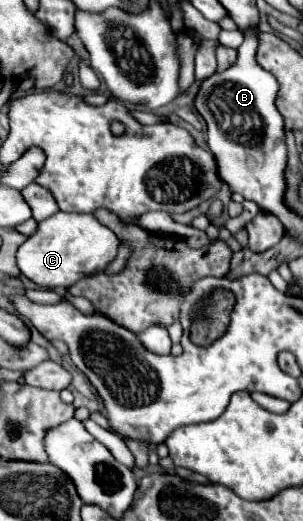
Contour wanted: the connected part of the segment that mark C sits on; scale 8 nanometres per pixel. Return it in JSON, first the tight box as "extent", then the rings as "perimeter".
{"extent":[16,212,118,288],"perimeter":[[[56,212],[54,216],[38,222],[36,232],[18,248],[16,258],[20,272],[34,284],[42,288],[68,288],[82,276],[104,272],[106,264],[114,260],[118,246],[118,236],[98,222],[94,214]]]}

